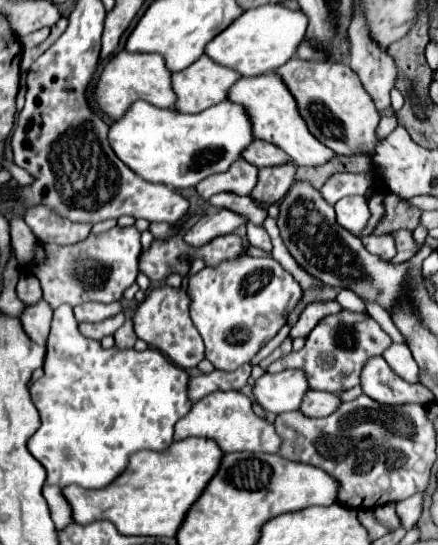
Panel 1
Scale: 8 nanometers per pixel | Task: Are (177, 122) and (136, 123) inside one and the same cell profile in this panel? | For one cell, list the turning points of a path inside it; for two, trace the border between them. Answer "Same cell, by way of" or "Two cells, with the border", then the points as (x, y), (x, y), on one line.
Same cell, by way of (155, 130)

